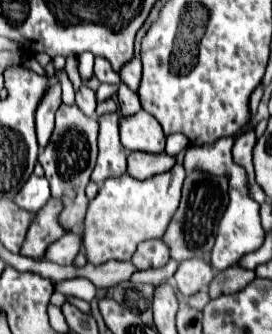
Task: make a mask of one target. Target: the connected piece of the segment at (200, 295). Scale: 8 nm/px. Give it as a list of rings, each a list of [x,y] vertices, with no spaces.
[[[201,290],[201,292],[197,292],[197,294],[193,294],[193,296],[187,298],[187,304],[189,304],[191,308],[195,308],[195,310],[203,310],[207,302],[209,302],[207,290]]]

